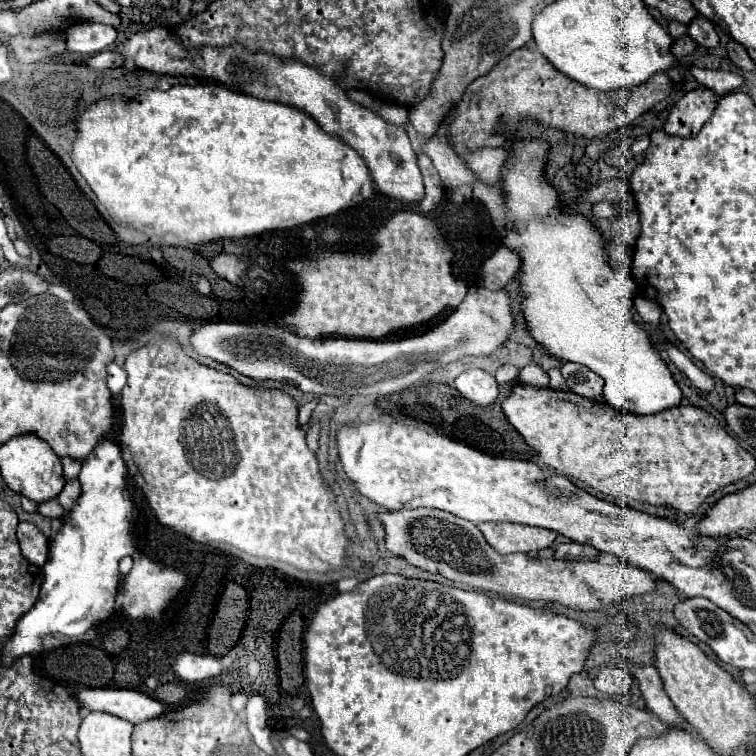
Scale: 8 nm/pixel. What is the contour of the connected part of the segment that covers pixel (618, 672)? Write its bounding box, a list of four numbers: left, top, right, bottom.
[594,666,632,696]

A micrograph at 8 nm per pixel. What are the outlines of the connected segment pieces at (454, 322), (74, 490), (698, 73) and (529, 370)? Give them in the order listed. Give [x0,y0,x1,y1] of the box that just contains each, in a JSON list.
[[190,286,514,396],[56,480,80,520],[692,68,744,94],[518,364,550,388]]

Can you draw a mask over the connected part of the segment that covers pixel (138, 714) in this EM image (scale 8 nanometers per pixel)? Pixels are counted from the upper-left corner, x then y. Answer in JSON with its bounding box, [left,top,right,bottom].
[76,688,164,724]

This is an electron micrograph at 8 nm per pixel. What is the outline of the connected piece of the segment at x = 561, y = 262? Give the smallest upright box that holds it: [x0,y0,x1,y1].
[502,140,682,414]

